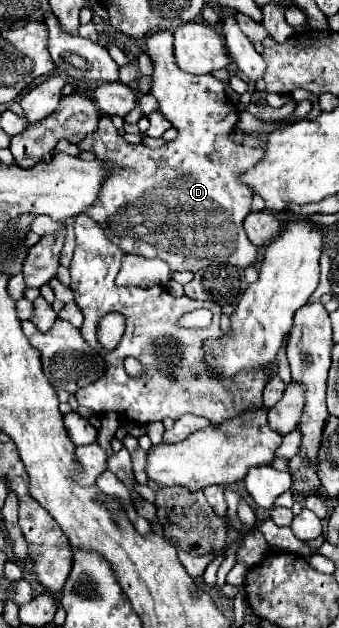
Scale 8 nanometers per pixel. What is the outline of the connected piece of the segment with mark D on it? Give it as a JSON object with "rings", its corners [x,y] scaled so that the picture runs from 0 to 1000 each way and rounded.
{"rings":[[[475,49],[428,59],[422,72],[428,84],[451,97],[451,135],[445,148],[469,161],[469,177],[504,199],[528,209],[528,218],[487,234],[445,237],[422,228],[386,229],[351,215],[327,186],[298,186],[280,212],[251,218],[233,228],[239,240],[280,244],[286,253],[357,263],[345,275],[333,272],[322,285],[304,291],[292,320],[263,330],[257,342],[268,342],[316,371],[316,377],[369,403],[422,406],[440,412],[475,412],[499,419],[504,432],[563,432],[581,435],[593,425],[622,419],[681,419],[693,425],[740,425],[758,419],[758,393],[735,384],[717,349],[740,339],[740,301],[711,295],[705,279],[758,263],[782,240],[758,234],[758,240],[735,240],[735,234],[693,231],[676,221],[687,209],[705,177],[664,151],[664,132],[640,123],[617,119],[563,119],[534,113],[510,94],[510,56],[499,49]]]}

